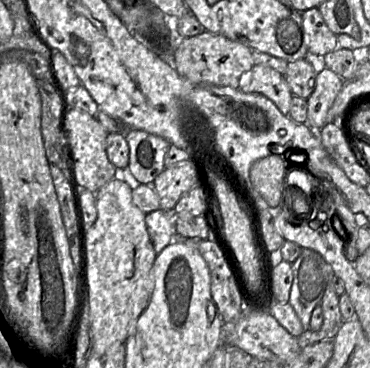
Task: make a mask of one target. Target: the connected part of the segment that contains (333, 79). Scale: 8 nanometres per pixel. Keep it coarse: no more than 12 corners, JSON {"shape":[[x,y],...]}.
{"shape":[[328,68],[316,74],[306,123],[319,131],[343,86]]}

